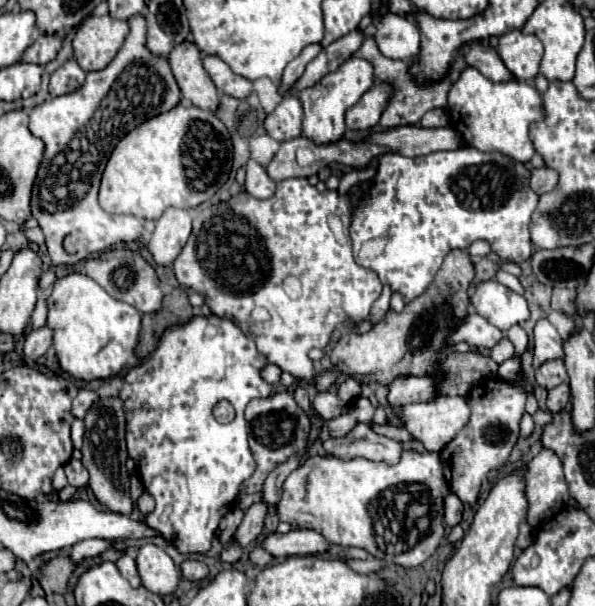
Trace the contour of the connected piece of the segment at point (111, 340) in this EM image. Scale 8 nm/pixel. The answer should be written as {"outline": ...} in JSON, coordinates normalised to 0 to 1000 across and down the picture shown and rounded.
{"outline":[[[119,449],[106,459],[96,459],[89,465],[89,479],[79,488],[79,538],[89,545],[89,574],[99,594],[103,611],[119,617],[129,627],[166,627],[166,624],[187,624],[203,607],[213,601],[213,594],[224,587],[224,578],[234,561],[234,545],[237,545],[237,518],[193,492],[187,492],[160,462],[153,462],[143,452]]]}

